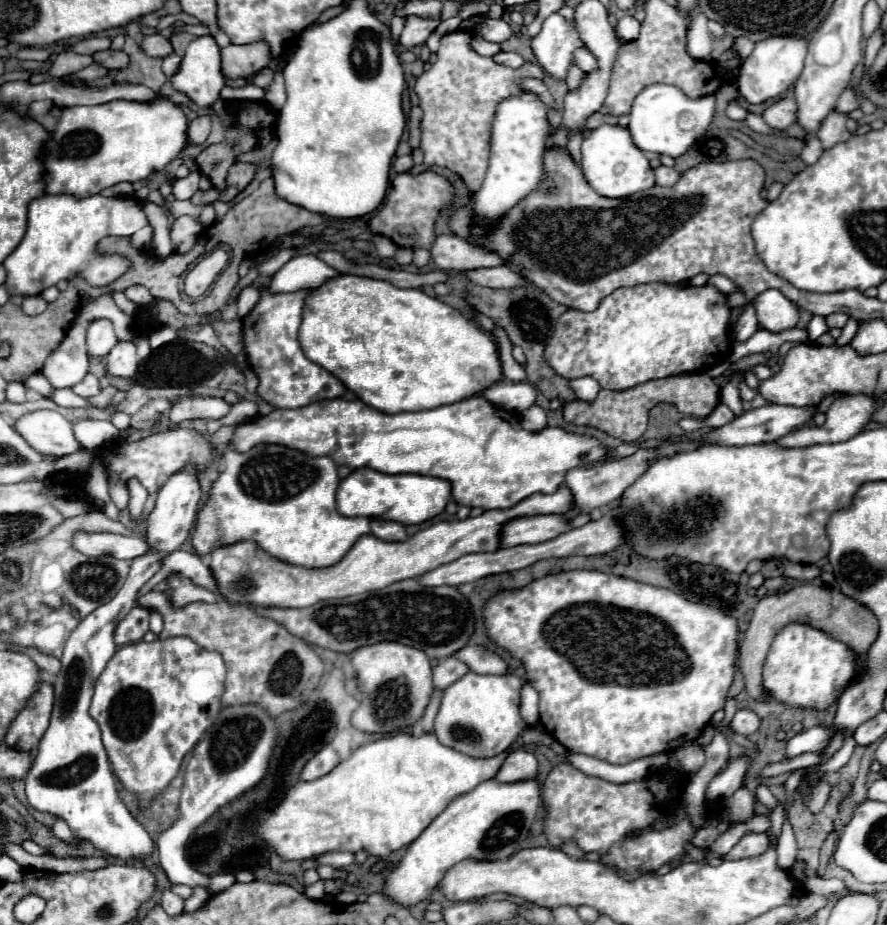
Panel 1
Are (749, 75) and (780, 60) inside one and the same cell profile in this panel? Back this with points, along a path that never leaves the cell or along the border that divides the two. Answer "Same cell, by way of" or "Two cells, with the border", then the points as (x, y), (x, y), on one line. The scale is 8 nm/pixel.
Same cell, by way of (764, 73)

